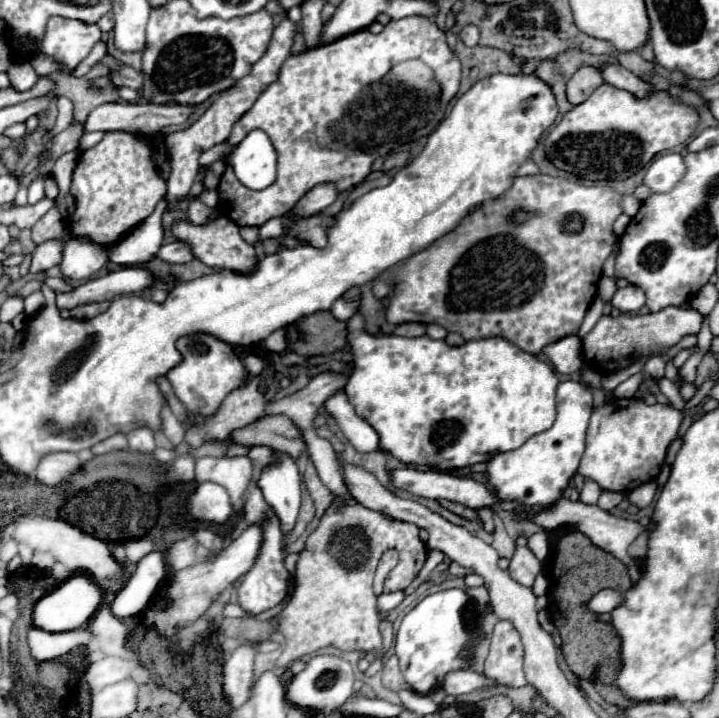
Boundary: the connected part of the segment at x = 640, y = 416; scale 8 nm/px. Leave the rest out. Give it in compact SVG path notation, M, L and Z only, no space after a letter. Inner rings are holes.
M610 399L596 407L590 417L586 451L580 461L578 473L592 479L604 491L628 493L658 477L670 443L678 437L682 425L682 411L672 405L646 405L642 399Z

